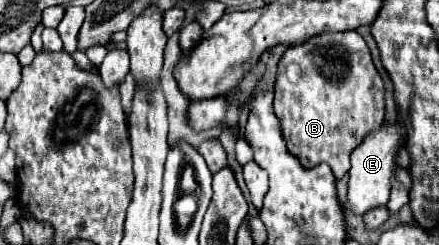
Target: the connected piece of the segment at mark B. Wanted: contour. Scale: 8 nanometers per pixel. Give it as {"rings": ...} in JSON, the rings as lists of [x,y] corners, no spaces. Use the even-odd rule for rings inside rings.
{"rings":[[[343,31],[343,33],[321,33],[311,37],[307,43],[301,45],[293,45],[285,51],[283,59],[279,61],[279,71],[277,71],[277,83],[275,83],[275,115],[281,121],[283,127],[283,137],[287,141],[289,151],[299,159],[299,163],[303,163],[305,167],[315,167],[319,163],[327,163],[333,171],[333,175],[337,179],[341,179],[347,171],[349,171],[349,155],[353,153],[353,149],[365,139],[365,135],[373,133],[377,127],[381,127],[381,123],[385,121],[385,87],[383,87],[383,79],[377,73],[373,61],[371,61],[371,53],[367,43],[363,41],[363,37],[357,31]]]}

